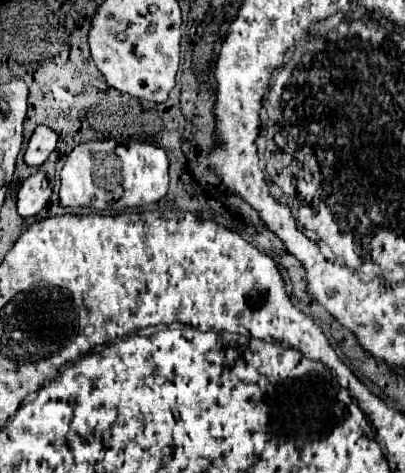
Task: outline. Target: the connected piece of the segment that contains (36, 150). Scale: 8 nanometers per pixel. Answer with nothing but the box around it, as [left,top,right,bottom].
[25,126,57,166]

